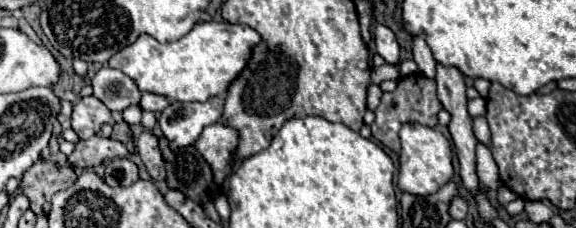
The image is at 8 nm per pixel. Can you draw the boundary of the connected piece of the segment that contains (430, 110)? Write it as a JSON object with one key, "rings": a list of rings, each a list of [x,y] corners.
{"rings":[[[423,74],[419,76],[407,76],[399,82],[399,86],[393,92],[385,92],[381,98],[379,108],[375,110],[375,122],[371,124],[371,132],[373,138],[379,140],[383,146],[387,146],[393,152],[399,152],[399,128],[405,122],[419,122],[425,126],[437,126],[437,114],[443,108],[443,104],[437,98],[435,92],[435,80],[431,78],[423,78]]]}

